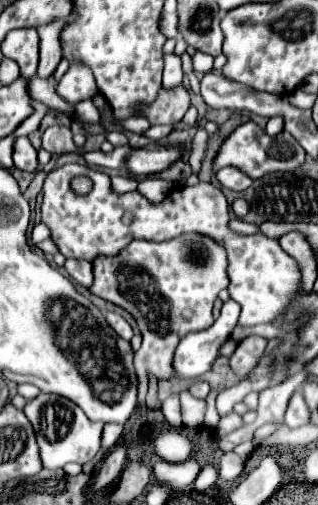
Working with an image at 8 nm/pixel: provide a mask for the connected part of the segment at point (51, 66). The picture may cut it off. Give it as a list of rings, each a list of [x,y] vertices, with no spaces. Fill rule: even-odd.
[[[53,21],[53,25],[45,25],[45,29],[37,29],[41,37],[41,59],[39,59],[39,71],[37,77],[51,77],[61,61],[61,45],[57,41],[57,33],[61,31],[61,25],[65,21]]]

